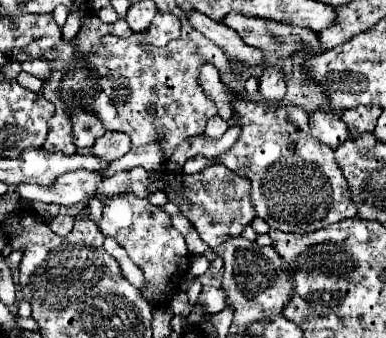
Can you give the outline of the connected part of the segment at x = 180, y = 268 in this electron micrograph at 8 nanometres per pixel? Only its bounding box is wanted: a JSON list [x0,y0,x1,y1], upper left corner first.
[97,193,191,307]

